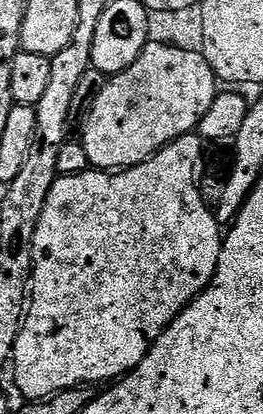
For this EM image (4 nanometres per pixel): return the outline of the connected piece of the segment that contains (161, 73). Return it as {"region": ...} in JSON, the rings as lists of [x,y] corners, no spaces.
{"region":[[[148,43],[139,54],[139,58],[135,58],[135,62],[131,62],[131,66],[127,66],[127,70],[123,70],[117,76],[110,76],[103,86],[103,94],[99,94],[95,106],[91,106],[91,114],[85,123],[85,130],[79,137],[79,143],[87,150],[87,158],[90,165],[97,170],[124,170],[133,168],[136,164],[142,164],[144,160],[150,160],[160,148],[165,148],[171,142],[175,142],[181,136],[188,136],[200,125],[203,114],[207,114],[211,102],[215,102],[219,91],[219,81],[217,75],[211,70],[211,66],[206,62],[205,57],[200,52],[192,52],[191,50],[177,48],[171,43],[155,44]]]}

